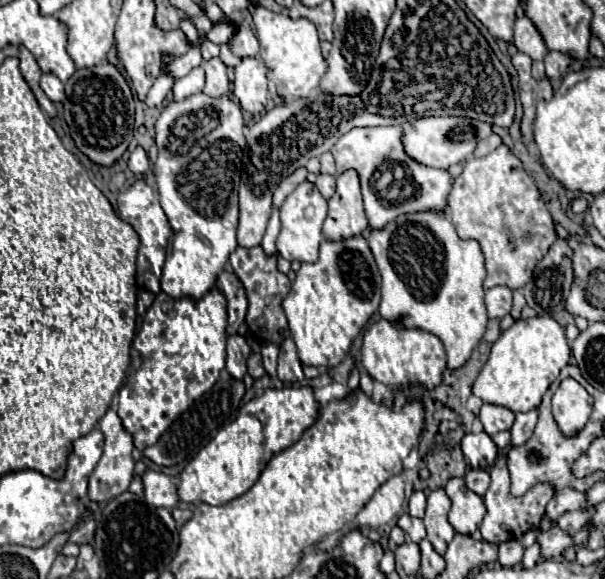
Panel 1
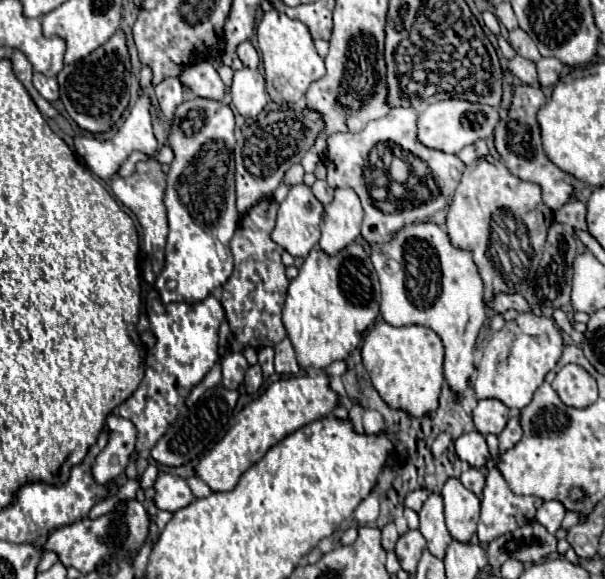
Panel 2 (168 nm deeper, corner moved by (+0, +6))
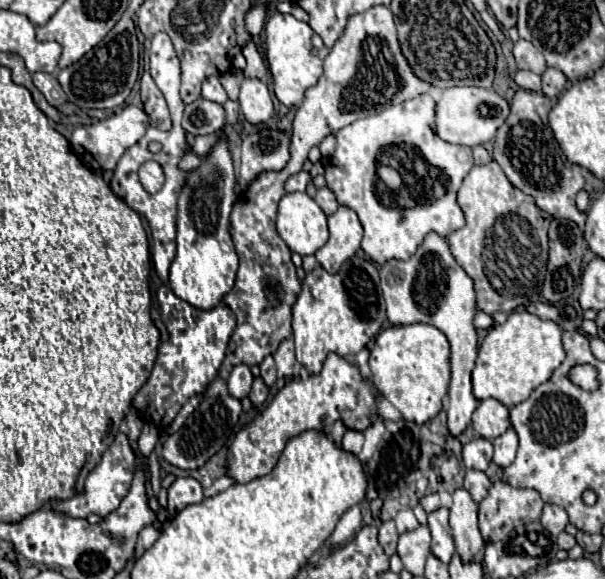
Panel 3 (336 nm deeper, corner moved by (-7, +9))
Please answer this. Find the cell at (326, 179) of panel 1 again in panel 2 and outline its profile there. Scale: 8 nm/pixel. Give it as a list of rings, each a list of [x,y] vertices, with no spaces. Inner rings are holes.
[[[316,181],[316,183],[312,185],[312,193],[314,193],[314,197],[316,197],[322,205],[328,205],[328,203],[332,201],[332,197],[334,197],[334,189],[328,187],[326,181]]]

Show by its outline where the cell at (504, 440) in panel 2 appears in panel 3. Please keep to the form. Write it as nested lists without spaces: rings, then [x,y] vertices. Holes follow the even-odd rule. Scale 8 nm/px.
[[[509,428],[503,436],[493,440],[495,446],[495,454],[493,454],[493,462],[501,468],[507,468],[513,460],[515,460],[515,452],[517,452],[517,436],[515,430]]]

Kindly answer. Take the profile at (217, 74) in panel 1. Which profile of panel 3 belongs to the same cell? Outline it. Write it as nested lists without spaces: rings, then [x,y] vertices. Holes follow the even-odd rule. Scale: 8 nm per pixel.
[[[209,76],[209,78],[203,82],[201,96],[203,96],[205,100],[217,102],[217,104],[225,104],[225,102],[227,102],[227,92],[225,92],[225,88],[221,86],[219,76]]]

